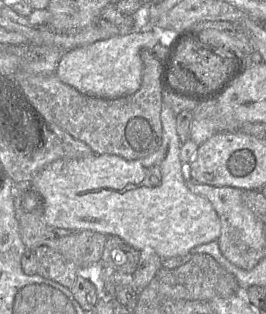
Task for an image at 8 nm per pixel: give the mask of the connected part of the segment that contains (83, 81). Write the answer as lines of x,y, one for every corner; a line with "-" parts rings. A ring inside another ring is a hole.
155,26
152,30
120,34
92,44
68,50
61,57
55,74
80,93
104,99
128,96
139,90
142,83
141,51
163,43
167,33

